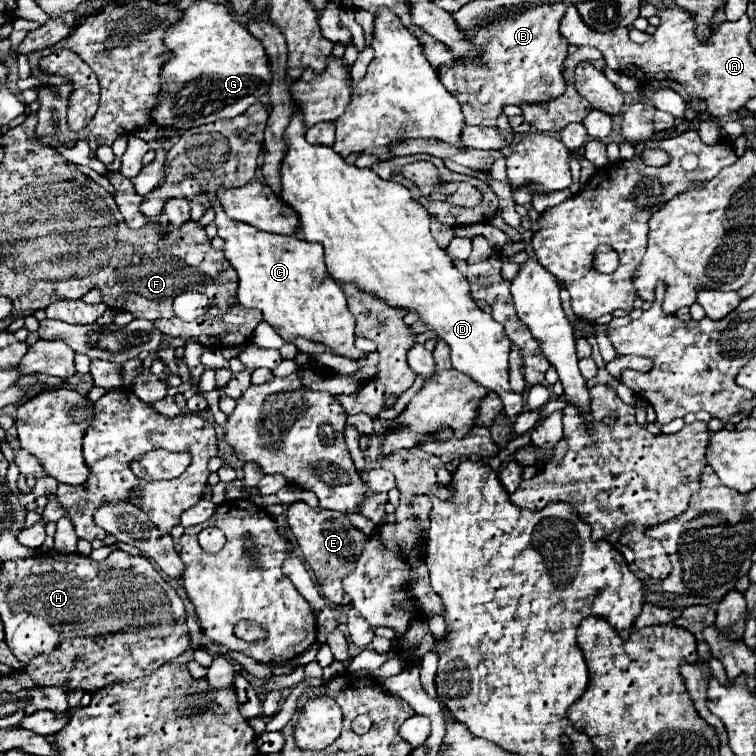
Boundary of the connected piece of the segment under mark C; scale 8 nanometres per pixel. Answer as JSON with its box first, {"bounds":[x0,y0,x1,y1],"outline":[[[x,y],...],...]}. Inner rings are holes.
{"bounds":[210,199,366,361],"outline":[[[210,199],[210,207],[216,211],[218,235],[226,241],[224,255],[240,277],[238,301],[248,309],[260,309],[264,321],[276,327],[278,335],[292,343],[304,337],[314,343],[322,343],[332,353],[358,361],[366,357],[366,351],[354,345],[354,315],[348,311],[342,287],[326,277],[324,251],[320,243],[300,241],[296,237],[282,237],[254,229],[248,223],[232,221],[224,215],[218,199]]]}

